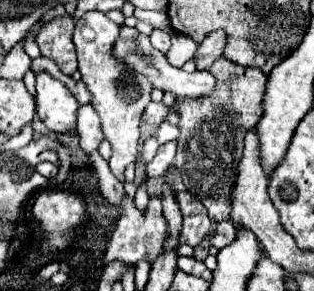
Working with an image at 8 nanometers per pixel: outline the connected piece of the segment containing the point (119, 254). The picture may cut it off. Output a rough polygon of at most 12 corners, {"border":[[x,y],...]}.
{"border":[[160,196],[140,212],[124,198],[124,214],[104,264],[154,262],[166,220]]}

